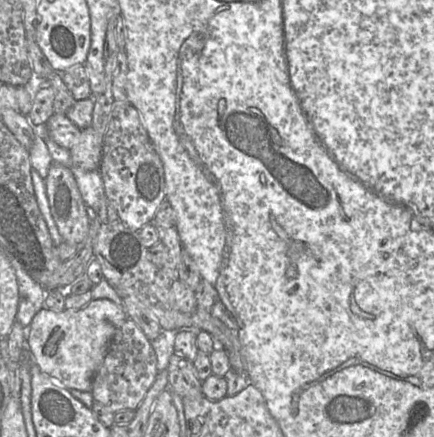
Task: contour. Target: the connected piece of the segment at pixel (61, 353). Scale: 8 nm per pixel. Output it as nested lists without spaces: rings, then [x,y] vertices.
[[[93,299],[79,310],[54,312],[44,305],[27,327],[27,347],[39,369],[66,389],[91,392],[93,378],[99,369],[116,330],[128,319],[123,307],[108,299]]]

